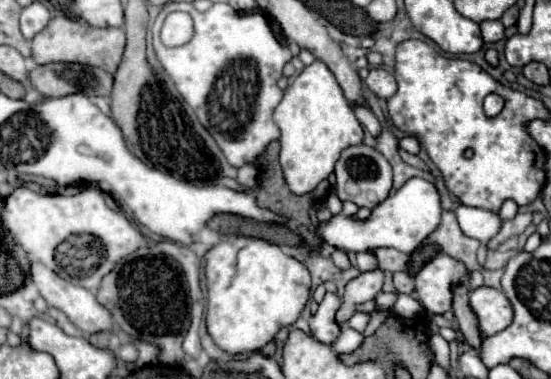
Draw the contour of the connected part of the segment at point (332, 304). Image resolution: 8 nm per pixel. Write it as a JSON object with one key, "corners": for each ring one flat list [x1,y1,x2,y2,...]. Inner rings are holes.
{"corners":[[327,293,323,297,323,301,319,303,319,309,317,313,311,317,311,323,309,323,309,329,311,329,311,335,325,343,325,345,331,345,339,333,341,333,341,325,337,323,335,315,337,315,337,309,341,307,341,301,339,301,339,295,337,293]]}

